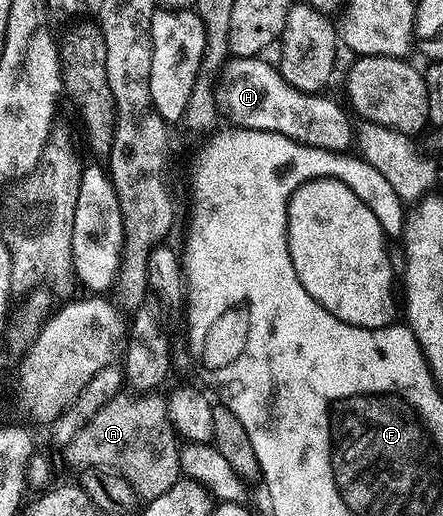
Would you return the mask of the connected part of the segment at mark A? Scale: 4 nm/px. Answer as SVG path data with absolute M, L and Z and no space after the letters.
M122 392L112 398L64 447L63 454L74 468L117 466L129 486L142 500L158 498L182 477L179 435L169 419L169 404L157 392Z

